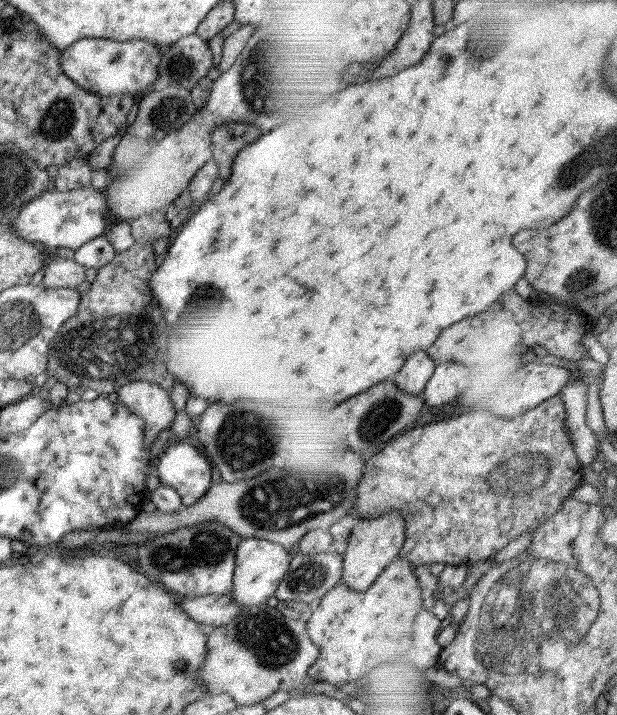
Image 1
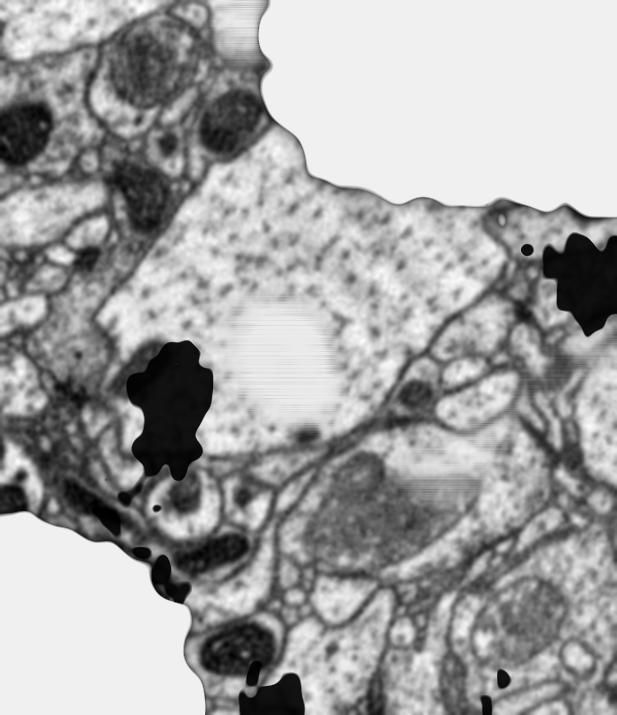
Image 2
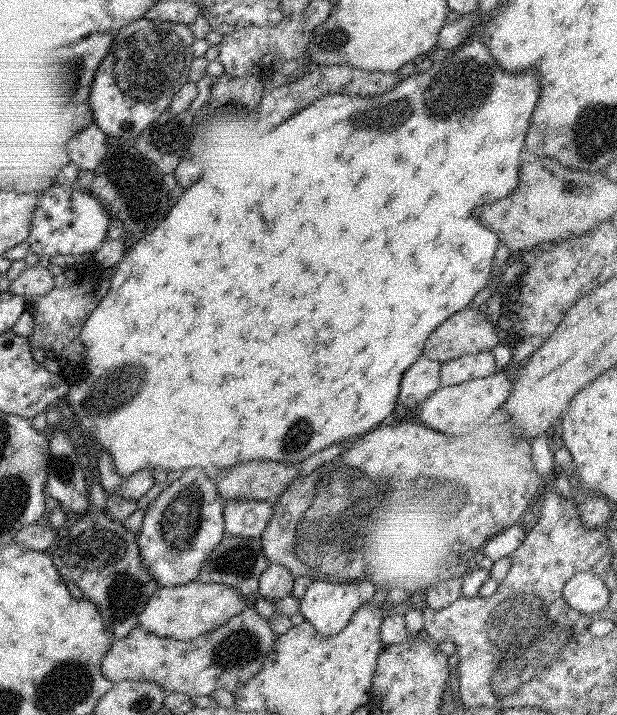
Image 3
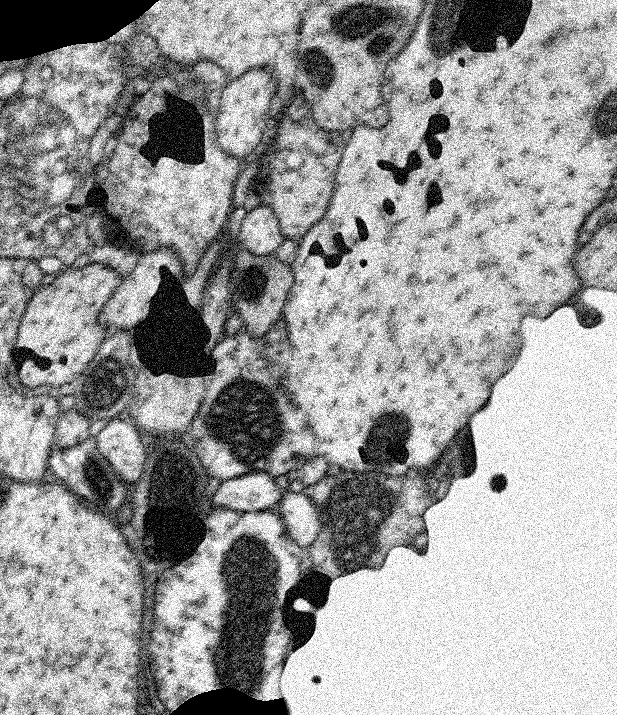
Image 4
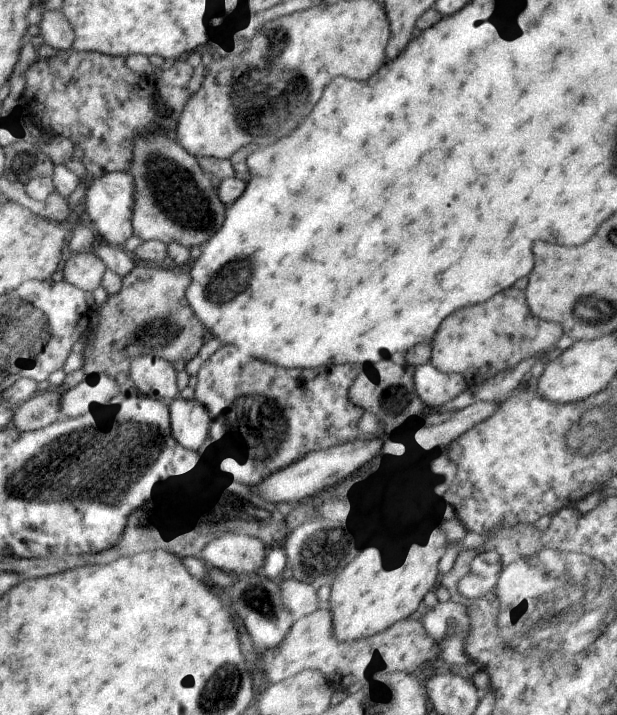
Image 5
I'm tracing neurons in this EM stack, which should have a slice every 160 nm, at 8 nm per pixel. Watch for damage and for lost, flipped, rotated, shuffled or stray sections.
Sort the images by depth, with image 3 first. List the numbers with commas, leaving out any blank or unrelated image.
3, 2, 1, 4, 5

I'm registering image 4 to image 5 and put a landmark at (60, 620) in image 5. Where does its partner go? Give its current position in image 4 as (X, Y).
(89, 646)

